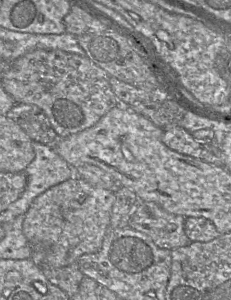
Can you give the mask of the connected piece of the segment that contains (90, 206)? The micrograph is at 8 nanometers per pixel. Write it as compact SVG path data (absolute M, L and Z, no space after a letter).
M74 176L57 184L39 196L31 203L23 222L23 234L32 248L33 260L40 268L41 264L60 268L77 263L80 256L98 252L104 237L110 229L110 216L115 201L115 193L108 189L96 187L79 176Z

